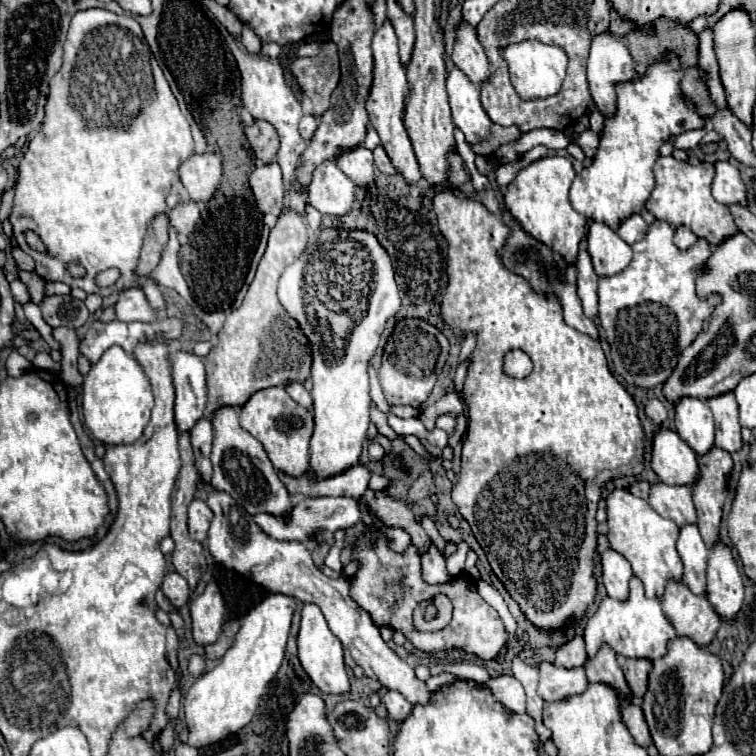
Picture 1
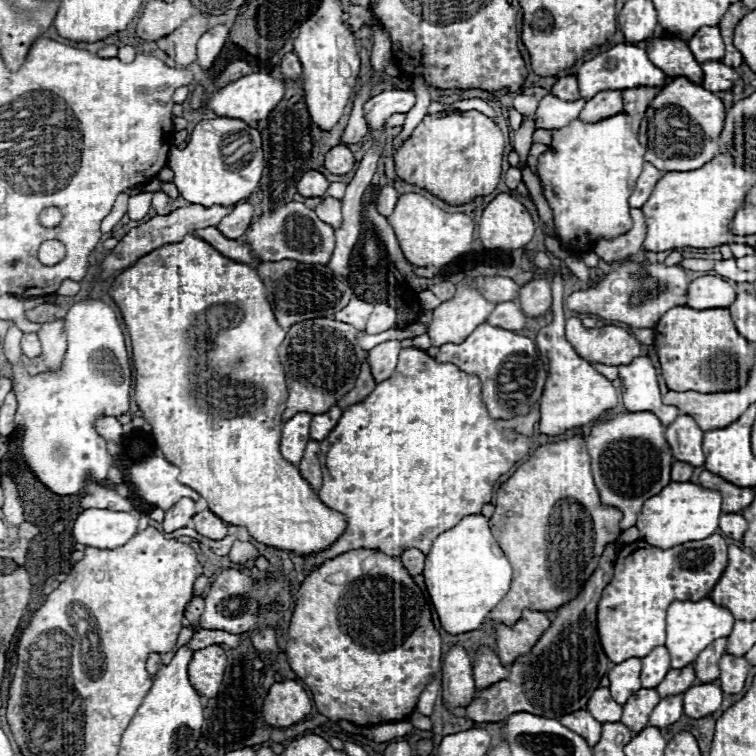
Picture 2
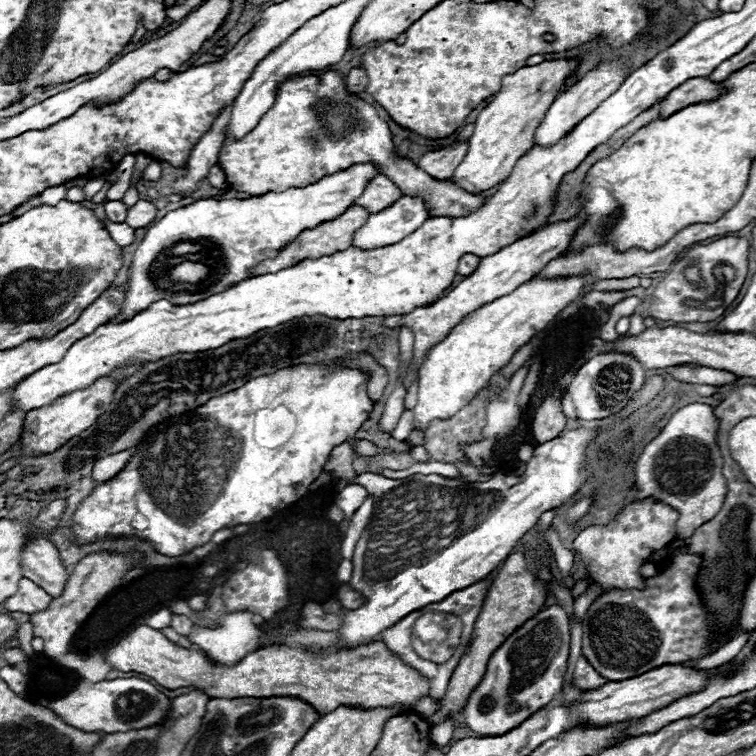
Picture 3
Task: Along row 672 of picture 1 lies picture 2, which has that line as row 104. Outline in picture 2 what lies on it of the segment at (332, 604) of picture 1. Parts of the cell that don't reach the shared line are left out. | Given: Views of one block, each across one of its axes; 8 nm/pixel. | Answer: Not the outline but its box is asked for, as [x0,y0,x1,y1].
[364,90,416,130]

